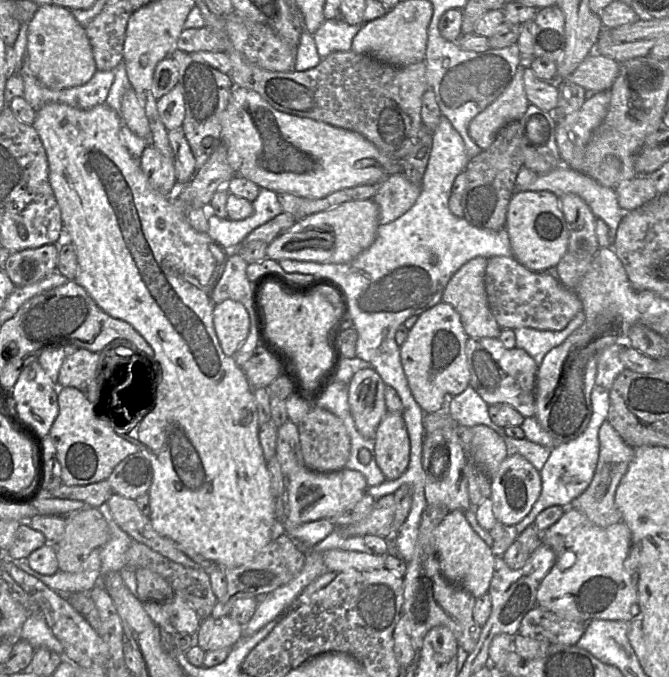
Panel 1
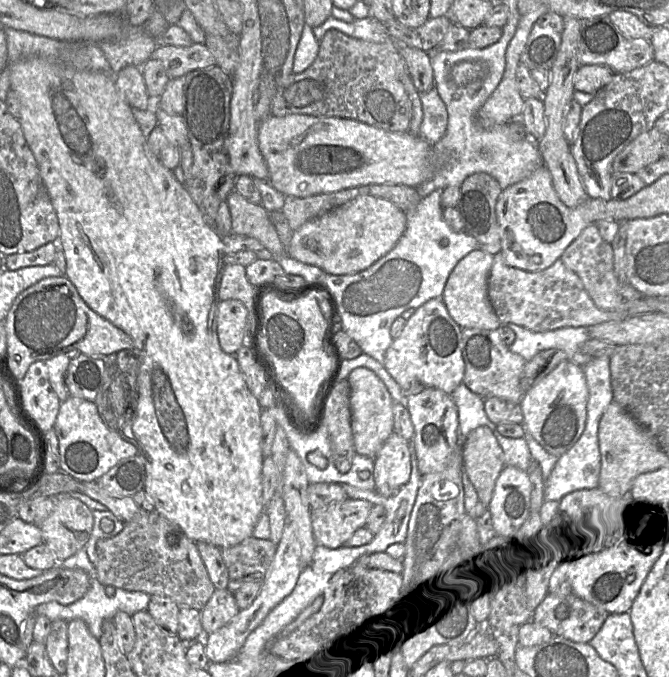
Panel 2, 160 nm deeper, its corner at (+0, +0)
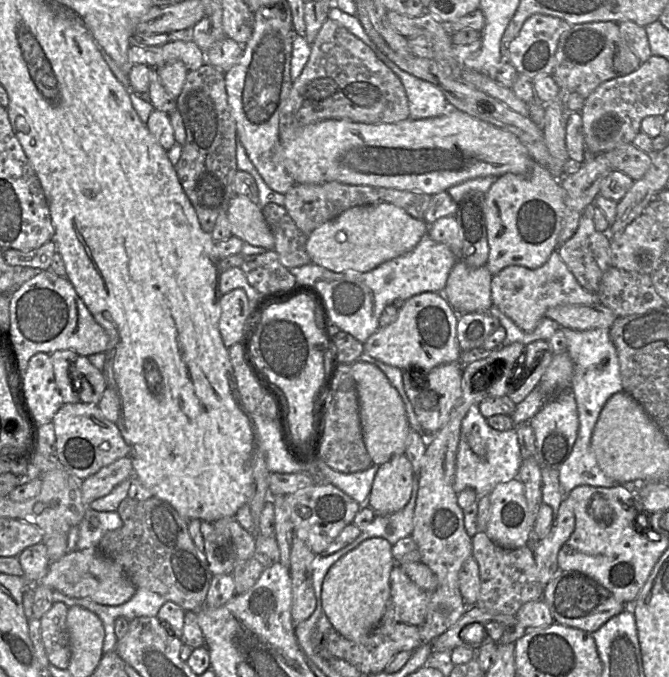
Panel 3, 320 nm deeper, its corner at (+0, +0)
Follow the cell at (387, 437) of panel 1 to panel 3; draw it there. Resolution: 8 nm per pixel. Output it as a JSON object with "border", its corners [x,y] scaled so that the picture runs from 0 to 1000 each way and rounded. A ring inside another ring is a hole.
{"border":[[[604,671],[567,687],[549,746],[562,759],[581,761],[602,752],[616,728],[617,691]]]}

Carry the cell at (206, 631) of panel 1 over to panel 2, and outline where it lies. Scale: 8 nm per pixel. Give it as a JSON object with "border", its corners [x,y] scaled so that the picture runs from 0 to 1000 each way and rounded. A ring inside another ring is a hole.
{"border":[[[321,870],[314,886],[300,903],[305,938],[320,935],[348,914],[357,904],[350,877],[341,870]]]}

